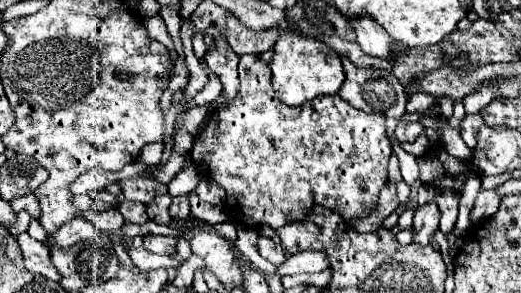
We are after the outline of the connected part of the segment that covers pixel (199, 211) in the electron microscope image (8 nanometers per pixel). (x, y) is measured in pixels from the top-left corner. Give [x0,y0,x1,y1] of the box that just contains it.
[189,191,227,227]

